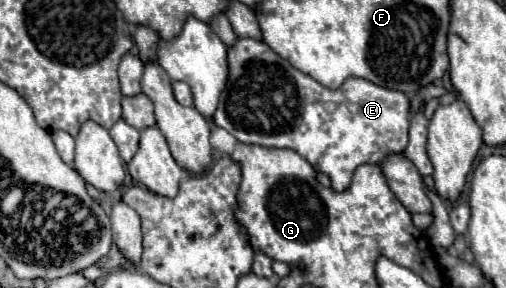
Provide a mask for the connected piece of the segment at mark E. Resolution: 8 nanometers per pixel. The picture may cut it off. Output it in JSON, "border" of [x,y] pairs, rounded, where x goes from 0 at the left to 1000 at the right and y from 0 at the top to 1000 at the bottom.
{"border":[[[466,132],[466,146],[458,160],[451,160],[451,292],[443,299],[443,313],[435,319],[435,347],[431,347],[431,375],[419,403],[419,424],[423,438],[431,444],[443,444],[447,458],[455,458],[470,493],[478,500],[510,500],[510,507],[542,507],[542,514],[581,514],[593,542],[601,542],[625,590],[640,597],[652,611],[656,625],[656,653],[676,667],[688,653],[692,639],[692,618],[696,618],[696,597],[711,576],[711,569],[727,569],[731,556],[743,556],[755,563],[763,535],[771,528],[798,528],[802,500],[806,500],[806,444],[810,444],[810,333],[798,326],[798,319],[783,319],[783,313],[767,313],[767,306],[755,306],[755,299],[743,299],[719,271],[688,271],[668,313],[652,313],[644,299],[636,299],[632,285],[625,285],[621,271],[605,264],[601,250],[593,250],[589,236],[581,236],[569,208],[553,201],[545,181],[534,174],[534,160],[518,139],[502,139],[502,132]]]}

